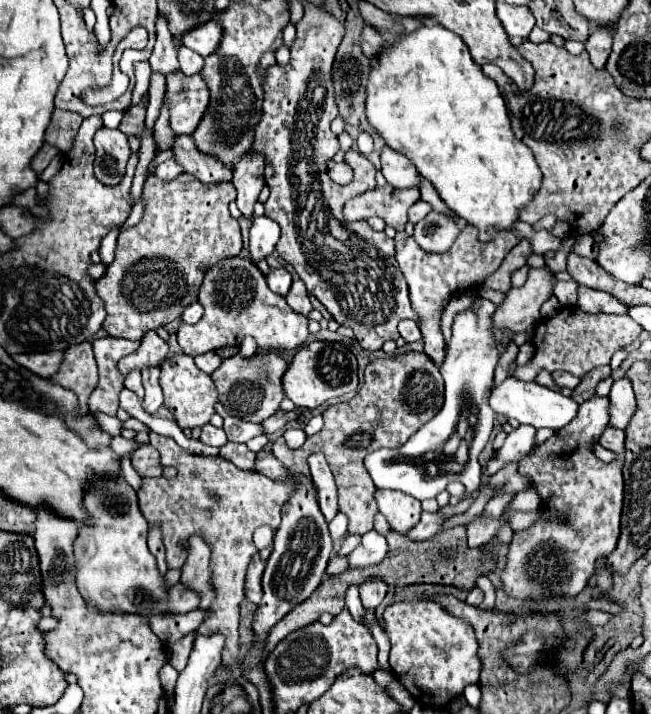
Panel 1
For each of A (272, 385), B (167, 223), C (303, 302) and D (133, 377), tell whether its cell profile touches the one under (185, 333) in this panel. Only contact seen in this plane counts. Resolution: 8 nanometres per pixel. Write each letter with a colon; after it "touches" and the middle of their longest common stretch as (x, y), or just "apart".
A: touches (269, 350)
B: touches (208, 269)
C: touches (293, 309)
D: apart

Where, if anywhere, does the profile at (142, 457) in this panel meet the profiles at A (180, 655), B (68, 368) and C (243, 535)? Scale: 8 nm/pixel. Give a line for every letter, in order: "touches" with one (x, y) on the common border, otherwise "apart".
A: apart
B: apart
C: touches (158, 452)

